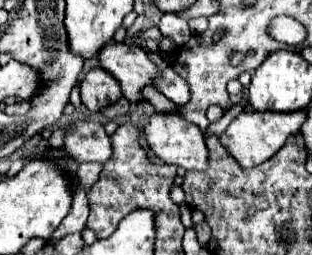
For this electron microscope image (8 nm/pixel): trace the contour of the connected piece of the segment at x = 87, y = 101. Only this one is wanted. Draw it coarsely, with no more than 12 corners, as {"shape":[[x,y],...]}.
{"shape":[[104,68],[80,82],[88,110],[100,110],[122,96],[120,82]]}

